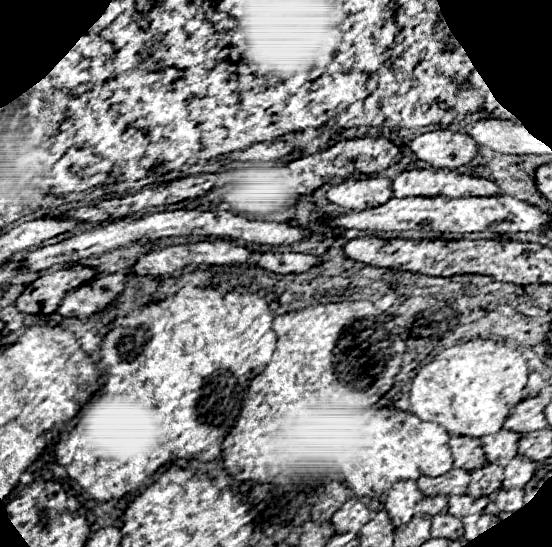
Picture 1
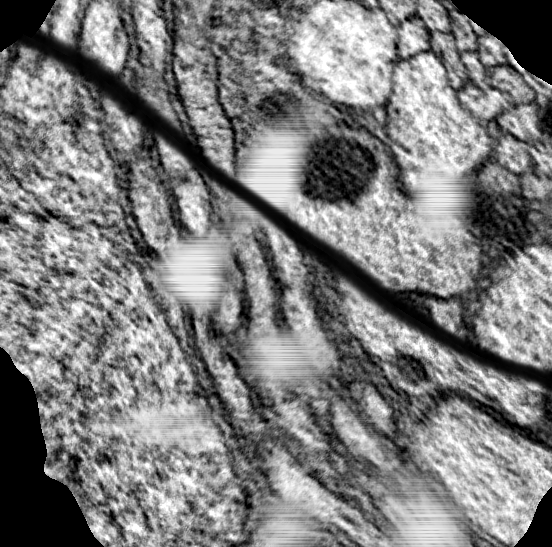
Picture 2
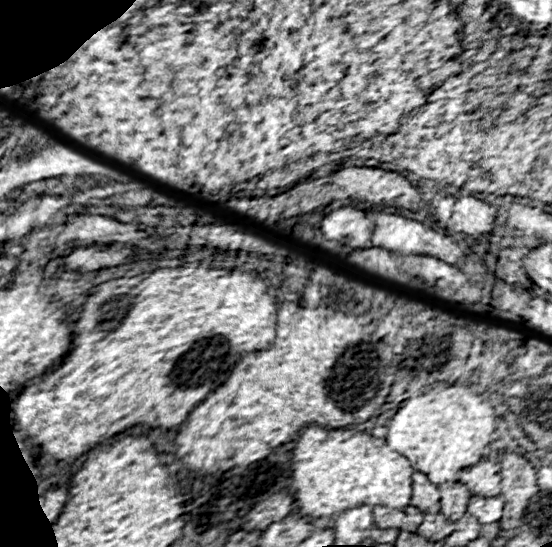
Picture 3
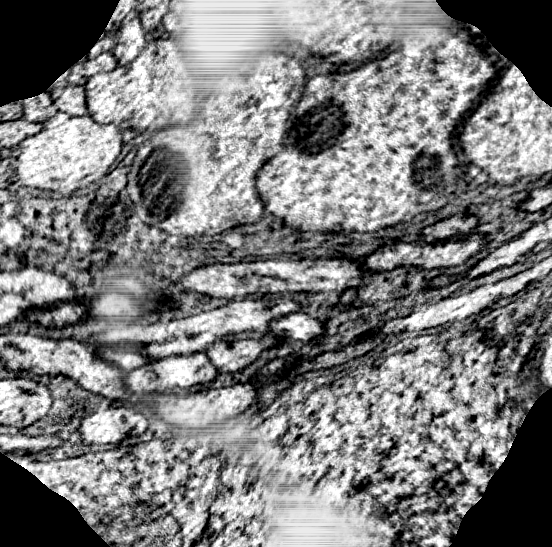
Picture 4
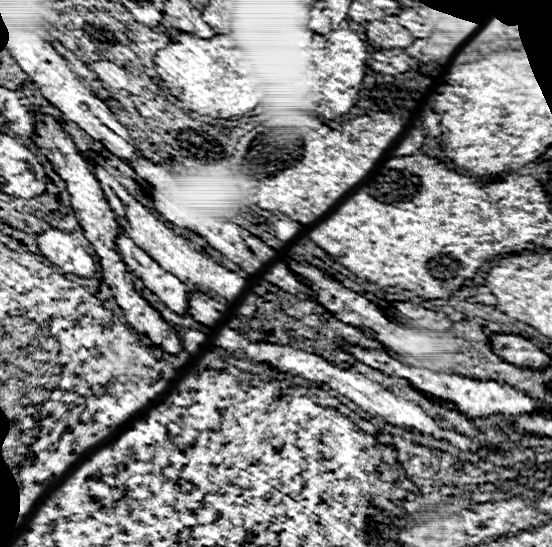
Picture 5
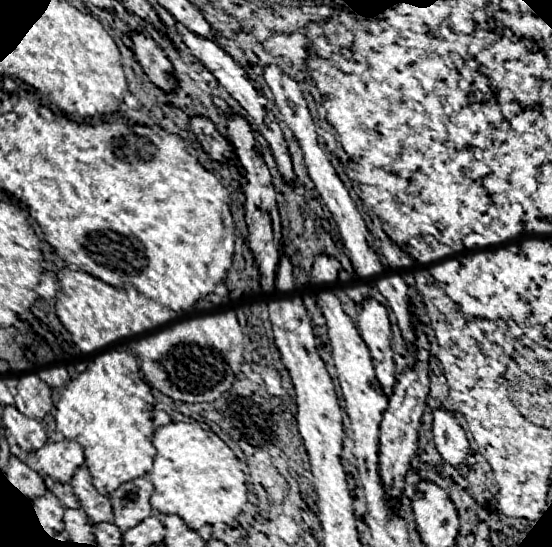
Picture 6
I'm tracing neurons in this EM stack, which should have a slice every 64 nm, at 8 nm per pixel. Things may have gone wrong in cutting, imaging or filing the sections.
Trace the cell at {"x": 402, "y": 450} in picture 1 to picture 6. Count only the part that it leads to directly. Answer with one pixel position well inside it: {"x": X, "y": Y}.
{"x": 106, "y": 404}

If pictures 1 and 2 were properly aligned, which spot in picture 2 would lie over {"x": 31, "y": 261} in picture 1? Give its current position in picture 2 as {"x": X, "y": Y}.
{"x": 336, "y": 474}

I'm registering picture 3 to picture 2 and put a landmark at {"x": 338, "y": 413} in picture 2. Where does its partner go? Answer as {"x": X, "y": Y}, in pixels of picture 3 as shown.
{"x": 106, "y": 225}

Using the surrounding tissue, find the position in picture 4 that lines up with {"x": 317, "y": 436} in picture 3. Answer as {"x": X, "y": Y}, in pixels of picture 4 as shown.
{"x": 178, "y": 115}

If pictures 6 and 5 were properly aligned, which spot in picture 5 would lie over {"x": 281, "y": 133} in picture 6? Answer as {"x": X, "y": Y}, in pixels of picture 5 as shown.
{"x": 362, "y": 363}

